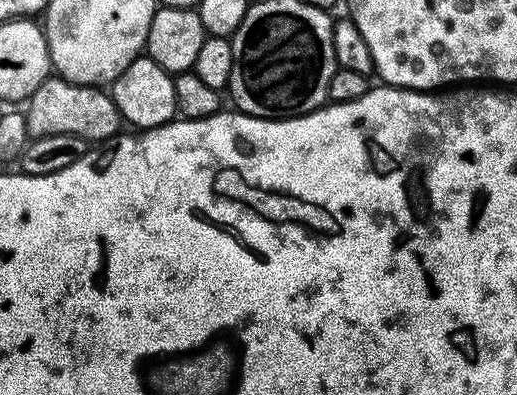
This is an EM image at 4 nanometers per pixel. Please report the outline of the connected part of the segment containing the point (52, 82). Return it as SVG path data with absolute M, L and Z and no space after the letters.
M51 74L44 82L40 82L38 89L25 101L24 111L27 132L31 138L48 134L72 134L88 142L110 142L119 135L118 127L124 124L109 91L93 84L74 84L57 74Z

